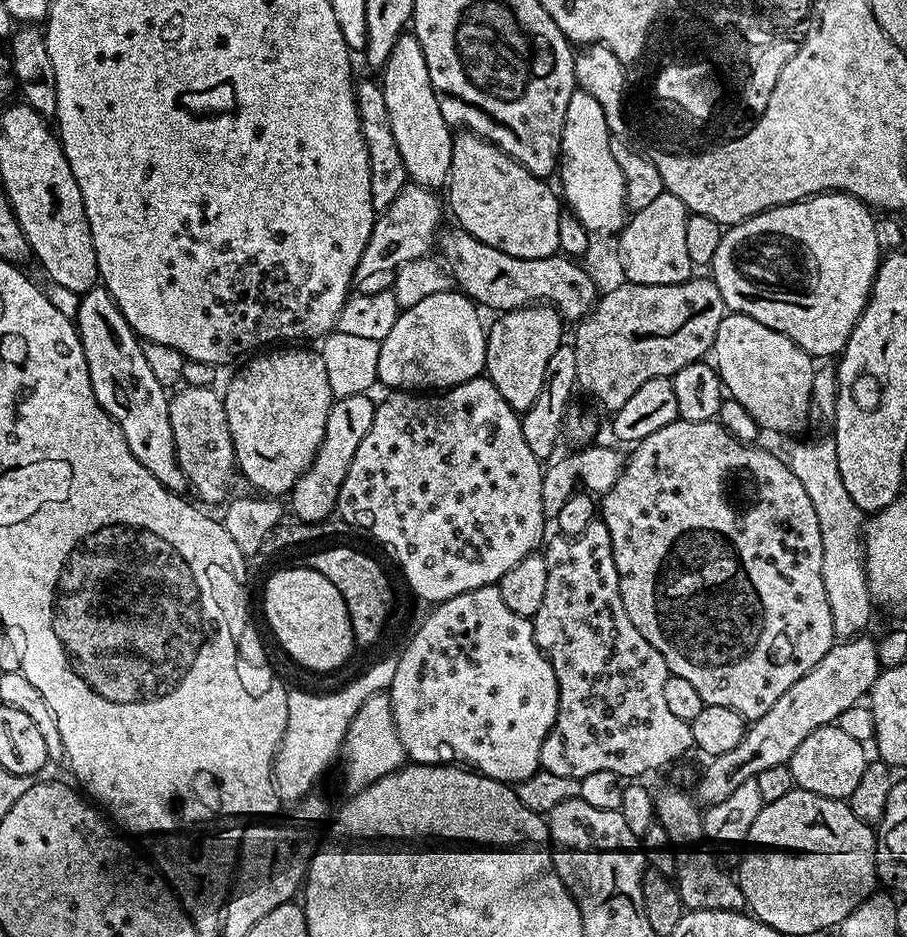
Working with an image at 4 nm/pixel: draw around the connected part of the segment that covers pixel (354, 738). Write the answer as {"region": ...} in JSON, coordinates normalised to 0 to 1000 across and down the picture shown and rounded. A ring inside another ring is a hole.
{"region":[[[417,739],[405,745],[395,762],[390,764],[390,768],[386,771],[377,799],[379,837],[384,840],[385,846],[397,845],[404,839],[417,835],[417,830],[445,819],[448,808],[443,788],[439,788],[439,779],[432,776],[433,771],[432,750],[423,739]]]}

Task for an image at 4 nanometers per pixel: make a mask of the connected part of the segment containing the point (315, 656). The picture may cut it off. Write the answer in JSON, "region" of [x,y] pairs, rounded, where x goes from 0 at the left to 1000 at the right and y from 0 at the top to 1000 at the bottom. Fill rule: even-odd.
{"region":[[[313,606],[302,612],[291,623],[291,657],[310,694],[344,717],[366,717],[377,712],[387,702],[388,692],[394,691],[377,634],[373,634],[368,621],[355,617],[345,606]]]}

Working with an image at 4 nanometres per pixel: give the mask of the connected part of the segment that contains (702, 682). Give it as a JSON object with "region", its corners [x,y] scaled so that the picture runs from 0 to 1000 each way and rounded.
{"region":[[[746,446],[730,455],[730,459],[721,459],[721,463],[712,463],[712,467],[700,471],[698,478],[701,479],[691,483],[681,514],[677,514],[671,525],[665,526],[659,538],[660,554],[665,555],[668,566],[673,566],[686,647],[703,677],[730,698],[740,720],[756,724],[756,728],[765,731],[777,751],[805,753],[805,758],[814,758],[825,771],[840,766],[840,762],[845,762],[845,758],[849,758],[849,753],[853,753],[853,749],[858,749],[880,724],[902,711],[923,682],[911,636],[911,621],[906,619],[906,565],[902,561],[902,547],[893,537],[893,527],[889,527],[884,514],[875,510],[873,501],[861,488],[859,491],[842,478],[829,477],[834,476],[809,469],[789,448],[761,450]]]}

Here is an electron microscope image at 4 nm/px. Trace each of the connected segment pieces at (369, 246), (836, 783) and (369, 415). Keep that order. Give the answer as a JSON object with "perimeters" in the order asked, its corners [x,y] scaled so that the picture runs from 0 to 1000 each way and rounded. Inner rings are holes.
{"perimeters":[[[[450,195],[443,203],[443,207],[439,207],[439,211],[434,211],[434,216],[430,216],[430,220],[424,226],[418,227],[412,237],[412,241],[408,245],[408,254],[404,258],[404,267],[399,267],[399,275],[393,285],[390,296],[391,302],[397,305],[406,305],[409,299],[415,299],[418,295],[436,291],[448,280],[460,277],[466,273],[473,272],[477,268],[479,257],[482,255],[483,249],[486,247],[485,239],[485,218],[487,222],[487,213],[485,213],[480,204],[475,201],[466,201],[463,196]]],[[[921,772],[910,773],[897,779],[893,788],[884,791],[884,796],[875,800],[869,810],[868,818],[873,824],[874,838],[890,845],[896,845],[911,852],[934,855],[937,847],[946,840],[950,830],[950,822],[955,822],[959,810],[958,804],[953,804],[954,795],[949,791],[937,788],[933,779],[928,779]]],[[[395,422],[388,424],[377,424],[367,430],[359,446],[359,459],[355,472],[348,481],[348,488],[344,490],[344,496],[331,507],[331,513],[322,520],[320,533],[322,533],[322,546],[327,556],[336,559],[352,559],[363,554],[362,550],[370,546],[373,527],[377,523],[377,514],[381,510],[381,502],[386,502],[386,493],[390,493],[390,480],[395,480],[395,472],[404,467],[408,459],[408,450],[415,441],[415,431],[409,427],[410,423]]]]}

